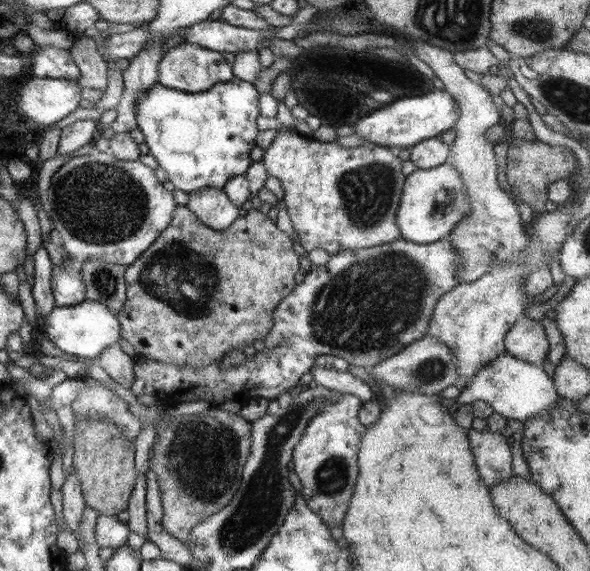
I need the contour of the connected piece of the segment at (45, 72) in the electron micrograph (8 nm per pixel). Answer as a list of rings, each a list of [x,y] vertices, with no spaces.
[[[44,46],[36,50],[32,60],[32,74],[38,78],[77,80],[80,70],[76,67],[70,51]]]

